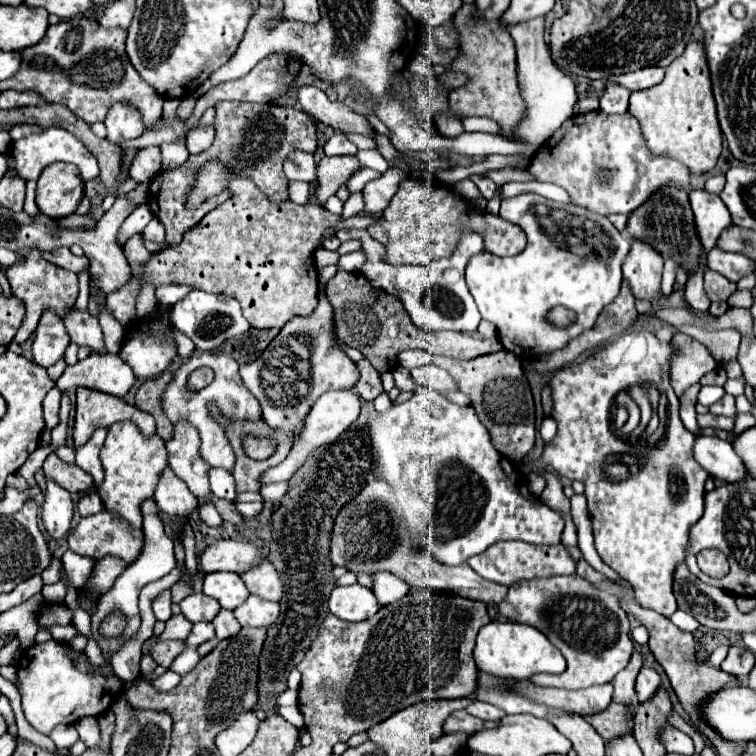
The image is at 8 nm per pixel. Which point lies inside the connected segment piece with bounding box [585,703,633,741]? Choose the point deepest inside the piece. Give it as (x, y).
(610, 722)

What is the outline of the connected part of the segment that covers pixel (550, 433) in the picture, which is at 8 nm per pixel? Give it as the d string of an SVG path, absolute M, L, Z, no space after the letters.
M545 417L543 423L541 423L541 427L539 427L539 433L541 433L541 437L543 437L545 443L555 437L555 429L557 429L557 423L551 417Z

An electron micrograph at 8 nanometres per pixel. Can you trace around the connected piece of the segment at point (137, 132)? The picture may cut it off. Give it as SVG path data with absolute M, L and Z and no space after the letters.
M115 103L105 119L105 127L109 131L107 139L111 143L119 143L121 139L135 139L141 137L145 125L141 121L141 113L131 103Z

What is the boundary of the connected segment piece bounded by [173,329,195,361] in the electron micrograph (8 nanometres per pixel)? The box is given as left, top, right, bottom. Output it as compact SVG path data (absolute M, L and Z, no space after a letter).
M173 329L173 339L175 339L175 343L177 343L177 353L179 353L181 361L187 361L187 359L191 357L193 349L195 349L193 341L191 341L189 337L185 337L179 329Z

